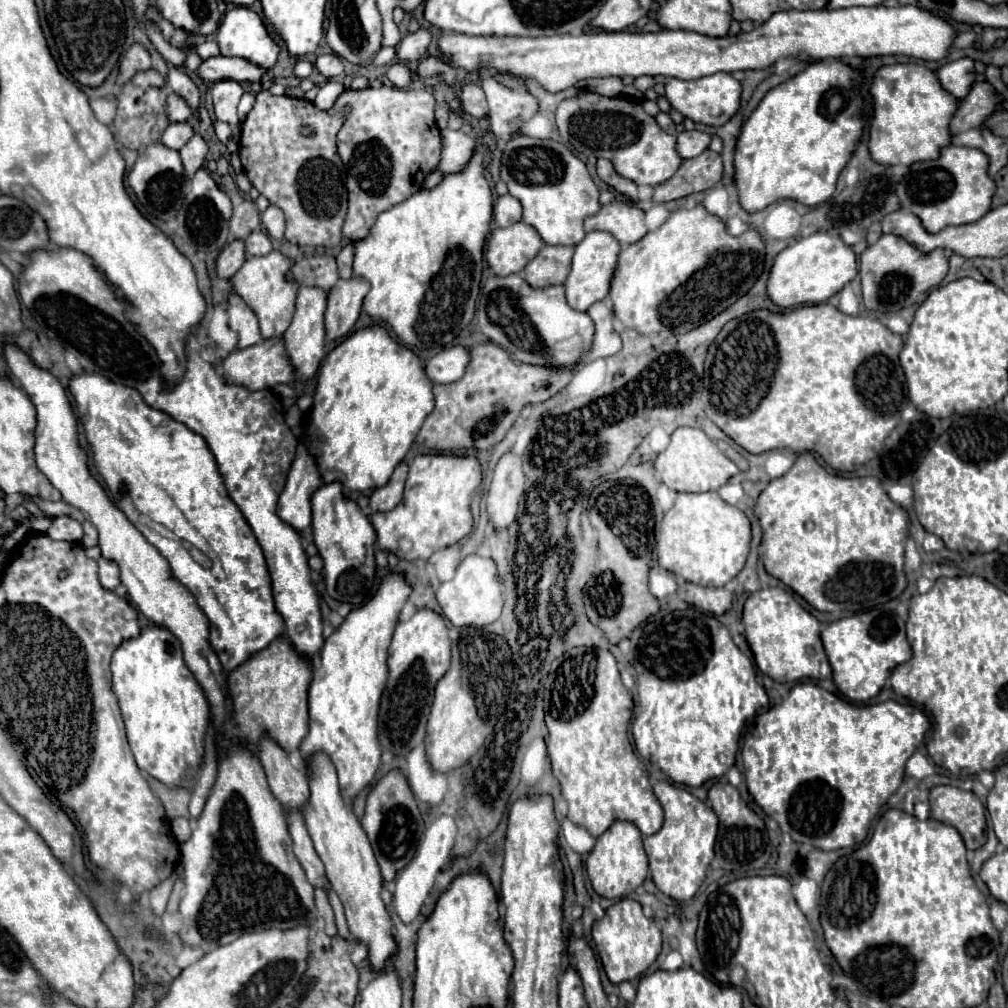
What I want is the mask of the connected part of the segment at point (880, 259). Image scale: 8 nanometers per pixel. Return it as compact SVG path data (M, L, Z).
M882 235L874 245L870 245L860 255L860 277L862 277L862 297L864 305L870 311L892 313L902 307L916 303L918 293L924 293L946 277L948 259L946 251L936 249L928 255L922 255L914 245L898 235Z

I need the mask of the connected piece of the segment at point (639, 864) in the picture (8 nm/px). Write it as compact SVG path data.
M614 821L612 827L596 839L596 847L586 859L586 871L594 891L606 899L618 899L640 887L648 875L648 857L642 847L642 835L630 821Z

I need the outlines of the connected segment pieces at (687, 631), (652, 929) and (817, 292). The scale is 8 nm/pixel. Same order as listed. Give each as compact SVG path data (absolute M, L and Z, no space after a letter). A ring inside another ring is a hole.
M694 607L650 619L642 629L634 667L638 673L640 709L632 719L632 737L638 755L656 763L675 784L688 788L700 787L708 779L722 777L735 763L746 719L752 719L758 709L768 707L768 695L764 687L756 683L754 663L732 643L728 629L712 615L704 615Z
M620 899L612 907L608 907L604 923L594 923L591 937L597 954L600 955L602 967L612 983L634 981L656 961L662 951L660 929L642 913L642 905L634 899Z
M814 233L810 237L792 241L784 251L776 255L766 283L766 293L778 307L824 303L826 299L836 295L848 281L852 281L856 273L856 255L848 245L842 243L840 237Z

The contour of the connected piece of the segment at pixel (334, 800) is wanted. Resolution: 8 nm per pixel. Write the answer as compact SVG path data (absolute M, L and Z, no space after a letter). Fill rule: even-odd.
M324 753L312 755L312 761L308 761L308 769L310 769L308 783L310 783L312 795L308 805L302 809L302 817L306 821L314 847L326 865L326 873L332 883L332 889L338 893L344 905L352 939L368 947L370 965L374 971L380 971L384 969L386 961L398 953L398 945L392 935L392 921L380 897L380 891L382 891L380 867L376 863L370 841L360 821L356 819L350 805L340 795L336 769L332 769L332 763L328 761L328 757Z

